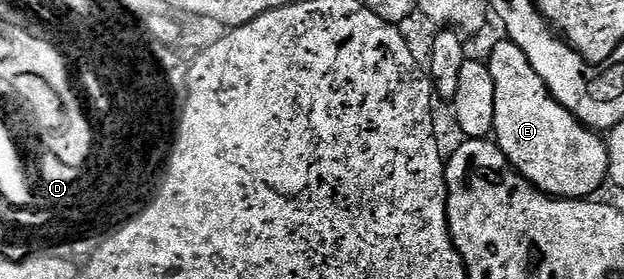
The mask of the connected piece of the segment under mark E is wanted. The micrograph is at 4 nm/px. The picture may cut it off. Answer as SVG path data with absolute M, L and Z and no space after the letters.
M501 39L486 57L490 75L494 75L494 140L506 159L531 185L542 193L561 199L588 199L603 187L608 175L608 142L597 130L583 125L571 111L556 102L548 84L530 67L530 59L513 41Z

